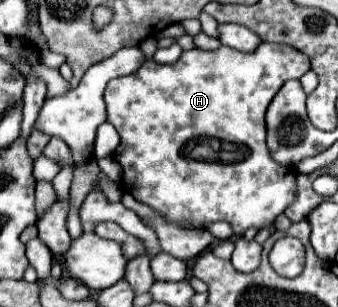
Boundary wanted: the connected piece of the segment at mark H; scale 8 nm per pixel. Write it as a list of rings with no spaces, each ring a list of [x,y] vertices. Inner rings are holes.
[[[148,38],[141,43],[146,60],[135,73],[113,79],[105,89],[107,121],[115,125],[121,137],[115,157],[127,179],[127,183],[123,183],[125,191],[183,227],[205,229],[209,223],[223,219],[233,227],[237,237],[243,237],[243,233],[251,227],[257,231],[273,227],[275,219],[295,201],[297,169],[273,161],[265,143],[265,111],[285,81],[299,79],[309,71],[309,59],[289,45],[261,43],[253,53],[241,53],[225,45],[215,51],[191,49],[183,51],[179,61],[173,65],[159,65],[152,59],[157,40]],[[201,137],[235,143],[233,161],[189,159],[189,151],[185,151],[185,147],[191,139]]]

